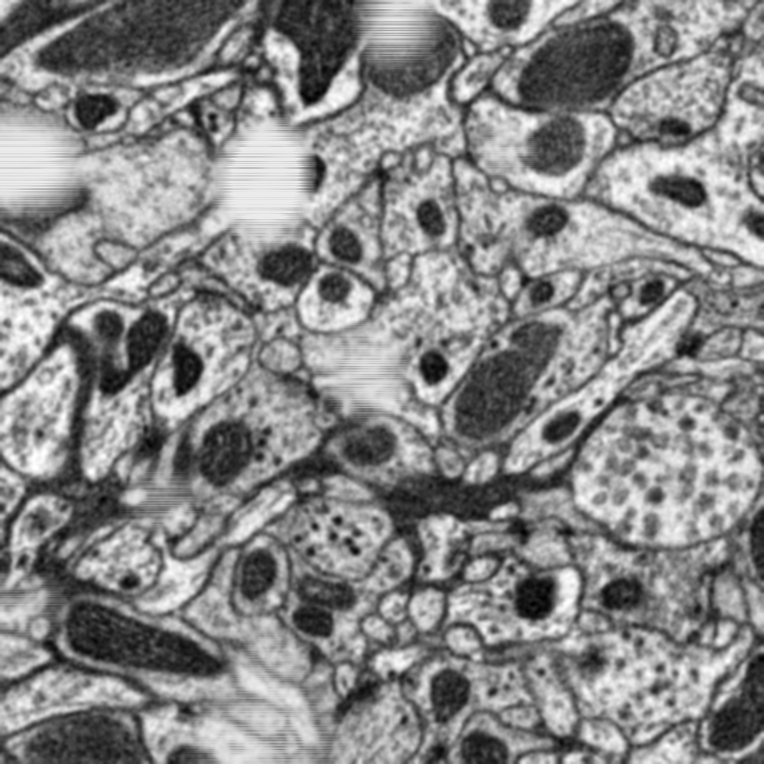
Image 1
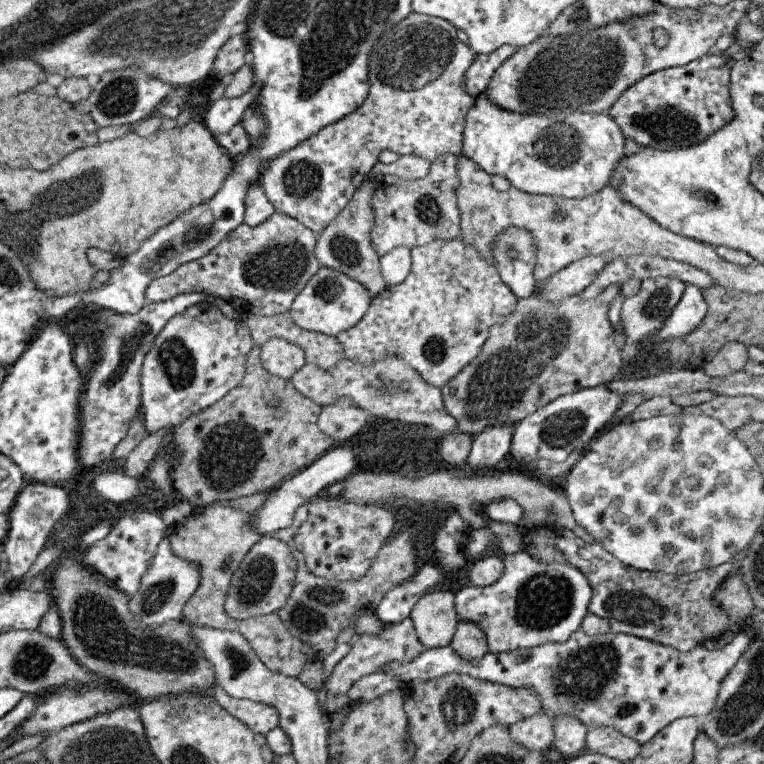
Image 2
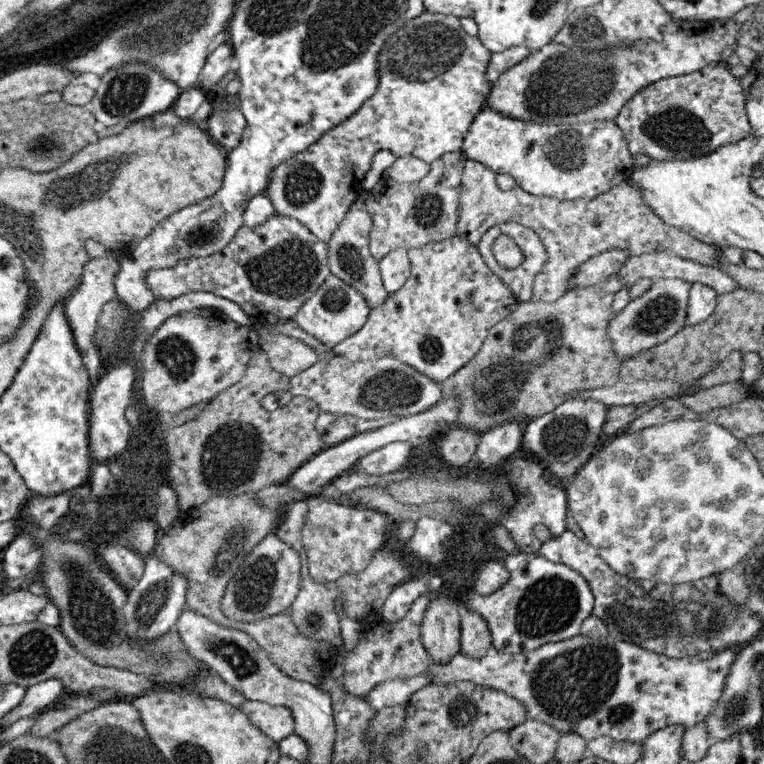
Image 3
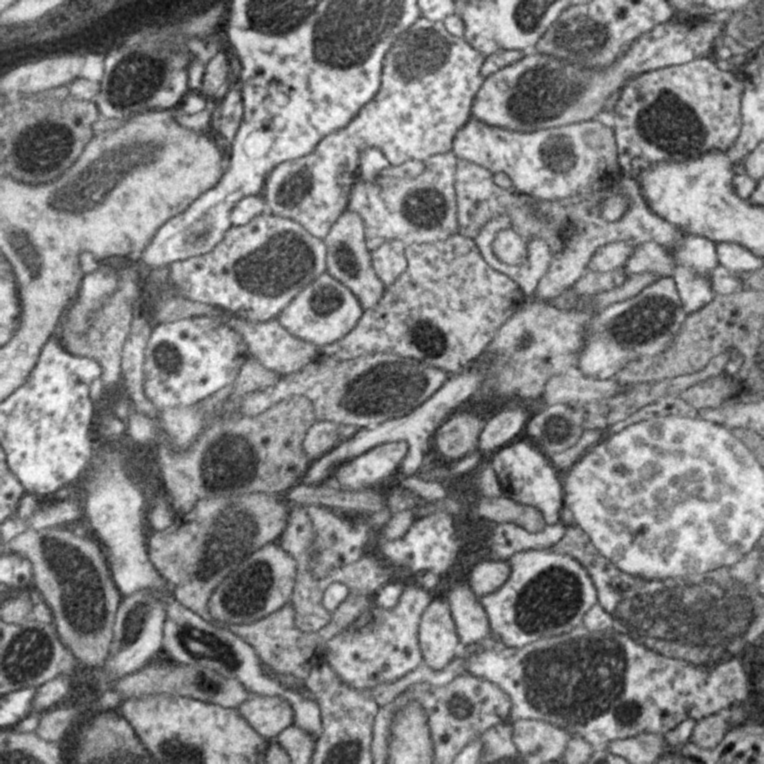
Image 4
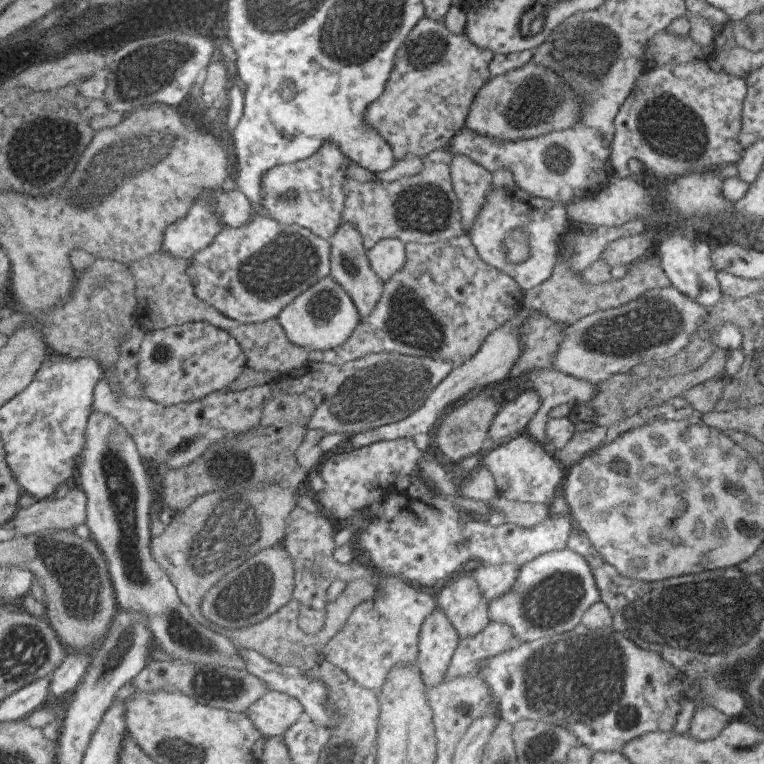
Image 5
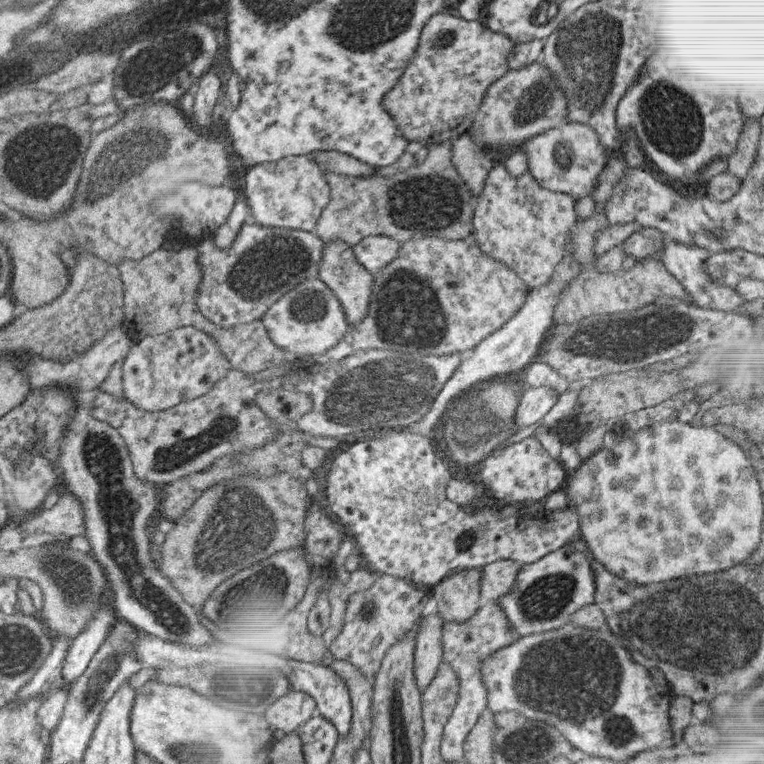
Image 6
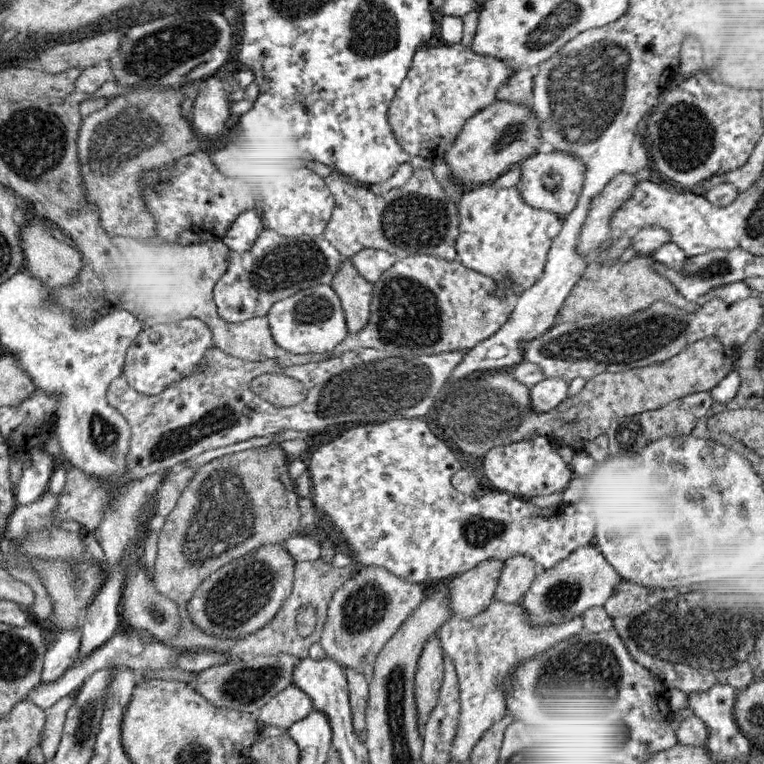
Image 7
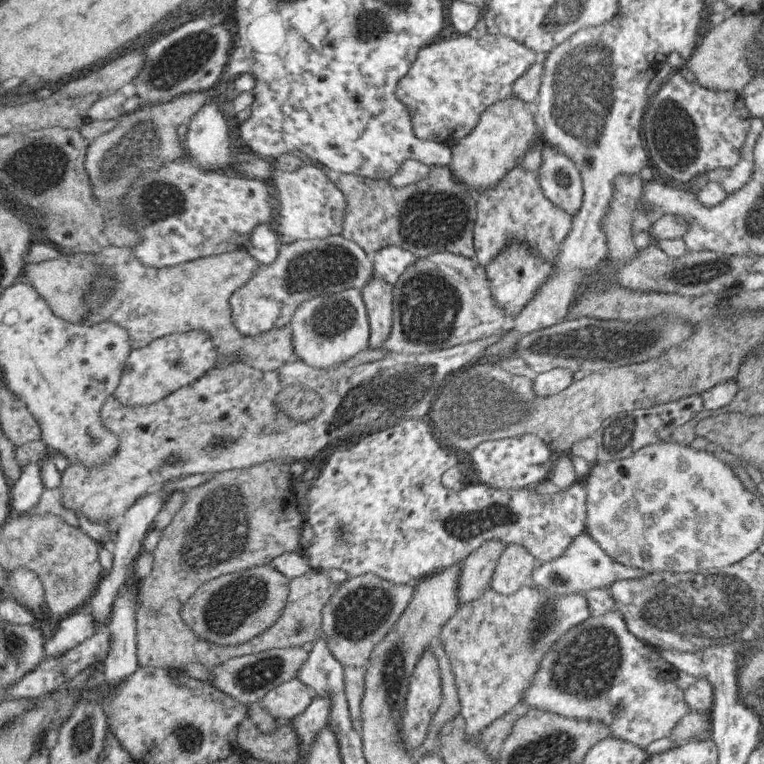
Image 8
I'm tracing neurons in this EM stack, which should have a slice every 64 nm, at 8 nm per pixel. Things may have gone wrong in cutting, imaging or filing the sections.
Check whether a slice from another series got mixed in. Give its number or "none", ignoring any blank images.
none

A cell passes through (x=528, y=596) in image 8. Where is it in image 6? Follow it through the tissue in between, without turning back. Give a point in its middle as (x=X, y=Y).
(x=467, y=646)

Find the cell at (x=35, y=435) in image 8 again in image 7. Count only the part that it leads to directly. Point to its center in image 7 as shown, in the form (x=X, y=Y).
(x=3, y=386)

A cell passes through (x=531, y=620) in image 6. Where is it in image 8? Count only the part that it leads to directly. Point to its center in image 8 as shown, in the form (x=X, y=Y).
(x=586, y=566)

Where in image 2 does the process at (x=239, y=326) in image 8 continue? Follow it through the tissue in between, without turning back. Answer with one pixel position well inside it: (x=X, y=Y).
(x=261, y=270)

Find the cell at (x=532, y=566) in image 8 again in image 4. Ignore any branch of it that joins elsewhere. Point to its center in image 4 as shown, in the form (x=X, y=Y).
(x=488, y=577)

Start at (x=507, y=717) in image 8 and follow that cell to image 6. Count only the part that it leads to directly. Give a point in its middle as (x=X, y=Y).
(x=479, y=748)

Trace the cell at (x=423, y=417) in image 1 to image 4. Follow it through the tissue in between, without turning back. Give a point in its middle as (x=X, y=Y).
(x=364, y=392)

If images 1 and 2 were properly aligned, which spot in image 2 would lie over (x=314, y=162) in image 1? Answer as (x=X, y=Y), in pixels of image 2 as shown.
(x=312, y=164)

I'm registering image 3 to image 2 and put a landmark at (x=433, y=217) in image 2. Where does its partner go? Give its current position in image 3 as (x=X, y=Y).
(x=433, y=219)

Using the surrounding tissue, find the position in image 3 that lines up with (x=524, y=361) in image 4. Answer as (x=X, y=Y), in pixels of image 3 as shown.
(x=523, y=365)

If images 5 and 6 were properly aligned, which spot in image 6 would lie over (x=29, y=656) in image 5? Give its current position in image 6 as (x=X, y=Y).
(x=26, y=656)

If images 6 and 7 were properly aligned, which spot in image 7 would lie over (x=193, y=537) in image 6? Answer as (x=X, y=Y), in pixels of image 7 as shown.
(x=184, y=528)

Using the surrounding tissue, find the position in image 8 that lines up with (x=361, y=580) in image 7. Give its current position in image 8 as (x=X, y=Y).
(x=355, y=587)

